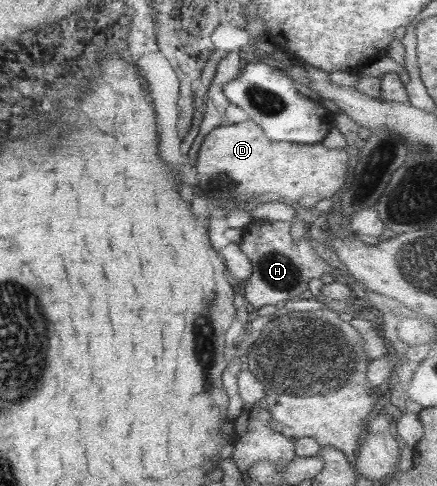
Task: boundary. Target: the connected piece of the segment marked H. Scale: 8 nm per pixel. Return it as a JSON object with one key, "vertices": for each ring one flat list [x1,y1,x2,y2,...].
{"vertices":[[267,220,263,223,262,221,255,221,241,228,241,240,238,245,240,251,249,259,252,271,246,278,240,300,241,305,246,306,252,314,262,306,278,306,285,301,296,299,296,296,307,288,310,278,319,279,322,274,333,274,329,265,324,260,319,259,319,255,310,247,307,235,300,238,297,243,291,241,293,239,289,235,290,225,291,223,287,221]]}

